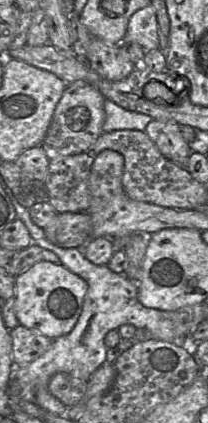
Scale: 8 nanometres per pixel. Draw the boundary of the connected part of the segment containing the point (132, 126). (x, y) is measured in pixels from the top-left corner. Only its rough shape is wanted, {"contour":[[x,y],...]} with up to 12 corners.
{"contour":[[104,102],[104,132],[144,131],[149,115]]}

